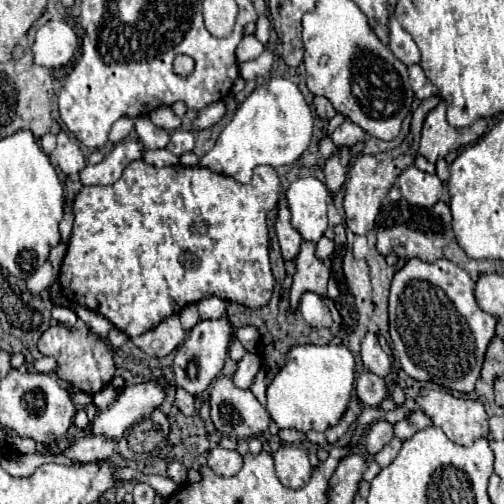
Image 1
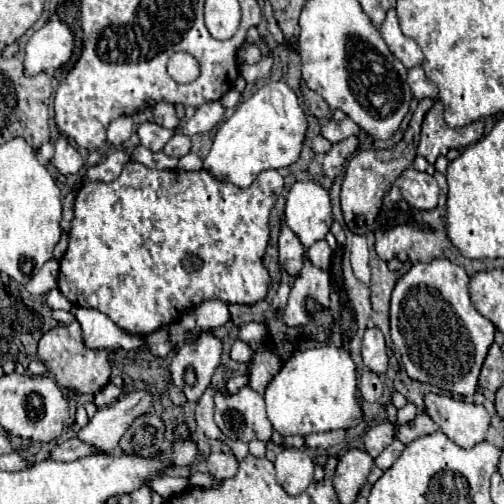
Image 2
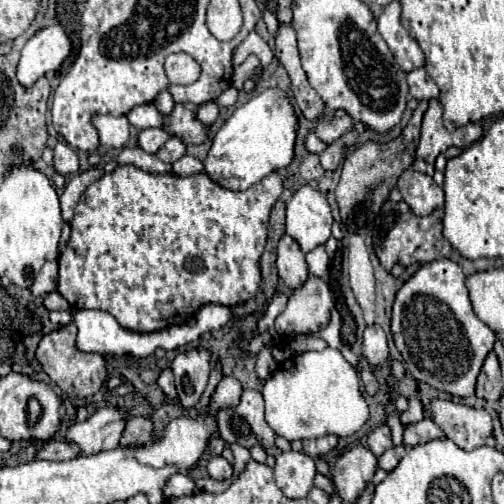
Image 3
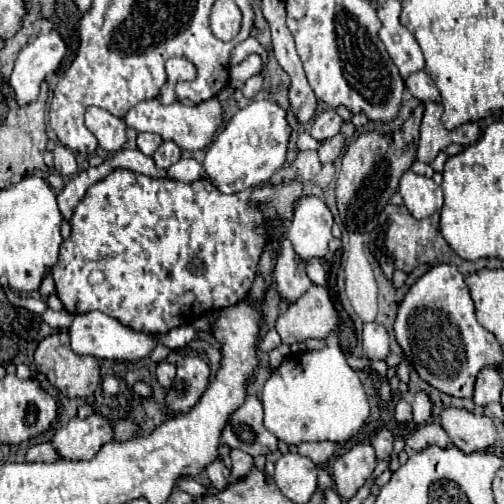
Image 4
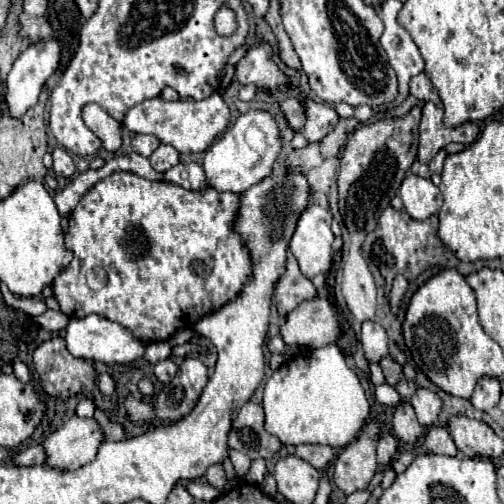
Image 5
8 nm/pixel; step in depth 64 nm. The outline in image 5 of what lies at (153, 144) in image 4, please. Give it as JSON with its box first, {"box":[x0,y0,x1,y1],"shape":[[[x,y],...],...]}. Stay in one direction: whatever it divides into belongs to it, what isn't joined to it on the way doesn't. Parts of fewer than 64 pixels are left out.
{"box":[132,134,160,156],"shape":[[[136,134],[134,138],[132,138],[132,150],[134,152],[138,152],[138,154],[142,154],[142,156],[150,156],[156,148],[160,146],[160,142],[158,142],[158,138],[156,136],[146,136],[146,134]]]}

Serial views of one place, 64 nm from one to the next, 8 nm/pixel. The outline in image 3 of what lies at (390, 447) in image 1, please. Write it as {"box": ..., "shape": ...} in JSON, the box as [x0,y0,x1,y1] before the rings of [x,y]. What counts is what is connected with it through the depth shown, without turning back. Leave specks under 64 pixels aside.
{"box":[378,446,404,472],"shape":[[[394,446],[394,448],[390,448],[382,458],[378,458],[378,466],[382,468],[382,470],[386,470],[386,472],[392,472],[396,466],[398,466],[398,462],[402,460],[402,456],[404,456],[404,446]]]}

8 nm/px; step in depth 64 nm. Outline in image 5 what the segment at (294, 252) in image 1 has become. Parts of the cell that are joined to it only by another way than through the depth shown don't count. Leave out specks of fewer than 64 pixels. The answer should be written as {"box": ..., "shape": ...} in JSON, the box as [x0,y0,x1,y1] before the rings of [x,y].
{"box":[276,252,316,316],"shape":[[[288,252],[286,272],[276,284],[276,306],[280,316],[288,316],[300,302],[312,300],[316,296],[316,288],[310,280],[306,280],[296,264],[296,258]]]}

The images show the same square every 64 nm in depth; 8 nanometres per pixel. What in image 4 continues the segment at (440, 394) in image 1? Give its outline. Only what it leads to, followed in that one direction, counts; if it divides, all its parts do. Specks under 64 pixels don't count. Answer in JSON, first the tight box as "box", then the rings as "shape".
{"box":[442,408,500,454],"shape":[[[446,408],[442,412],[442,428],[456,448],[464,454],[478,450],[496,450],[500,446],[498,432],[488,416],[476,416],[462,408]]]}

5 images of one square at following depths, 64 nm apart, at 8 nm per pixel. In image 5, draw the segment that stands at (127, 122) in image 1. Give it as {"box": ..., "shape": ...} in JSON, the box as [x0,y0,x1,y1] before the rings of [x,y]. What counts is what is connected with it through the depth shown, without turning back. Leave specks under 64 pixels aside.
{"box":[82,104,122,152],"shape":[[[96,104],[84,106],[82,118],[84,118],[86,126],[92,128],[92,132],[96,132],[96,136],[100,136],[100,140],[108,152],[116,152],[120,148],[122,126],[116,124],[116,120],[112,120],[100,106],[96,106]]]}

